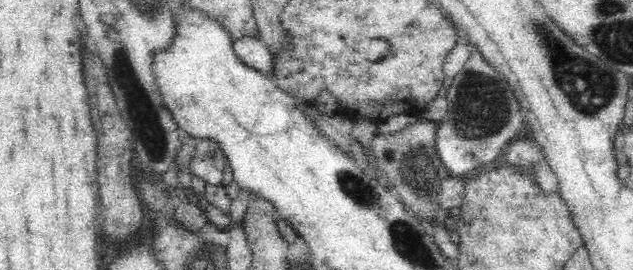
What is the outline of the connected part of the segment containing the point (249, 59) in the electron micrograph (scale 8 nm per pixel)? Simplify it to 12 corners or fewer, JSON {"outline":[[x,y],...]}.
{"outline":[[258,37],[233,41],[236,57],[248,67],[275,77],[272,53]]}

